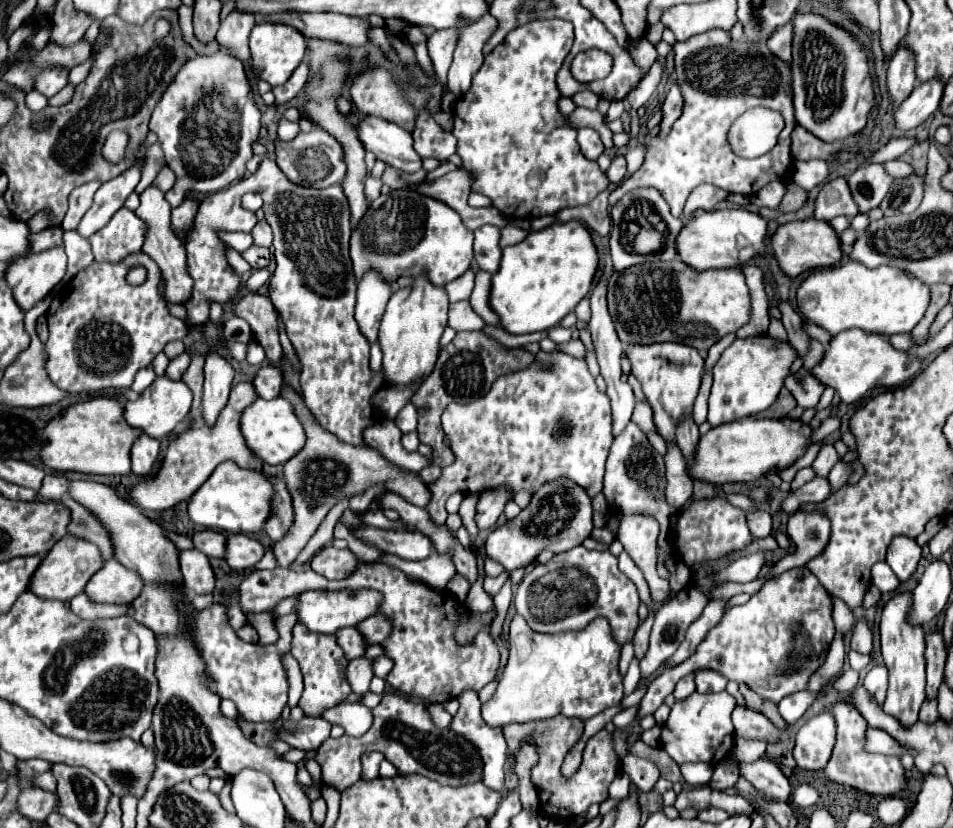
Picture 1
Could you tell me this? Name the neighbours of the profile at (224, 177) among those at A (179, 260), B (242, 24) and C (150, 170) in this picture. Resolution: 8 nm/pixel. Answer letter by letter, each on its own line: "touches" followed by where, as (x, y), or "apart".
A: touches (167, 201)
B: touches (232, 56)
C: touches (162, 152)

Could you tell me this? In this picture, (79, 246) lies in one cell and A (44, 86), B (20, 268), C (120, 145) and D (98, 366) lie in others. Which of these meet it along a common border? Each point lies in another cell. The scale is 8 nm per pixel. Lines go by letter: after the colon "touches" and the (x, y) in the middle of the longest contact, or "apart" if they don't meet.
A: apart
B: touches (67, 259)
C: apart
D: touches (83, 268)

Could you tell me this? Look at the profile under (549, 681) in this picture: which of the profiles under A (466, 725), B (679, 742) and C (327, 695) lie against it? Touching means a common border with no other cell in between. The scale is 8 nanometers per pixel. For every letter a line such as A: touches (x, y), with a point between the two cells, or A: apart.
A: touches (484, 720)
B: apart
C: apart

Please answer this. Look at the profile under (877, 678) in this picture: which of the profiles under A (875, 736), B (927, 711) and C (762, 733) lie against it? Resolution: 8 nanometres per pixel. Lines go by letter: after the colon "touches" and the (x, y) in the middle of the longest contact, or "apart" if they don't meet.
A: apart
B: apart
C: apart

